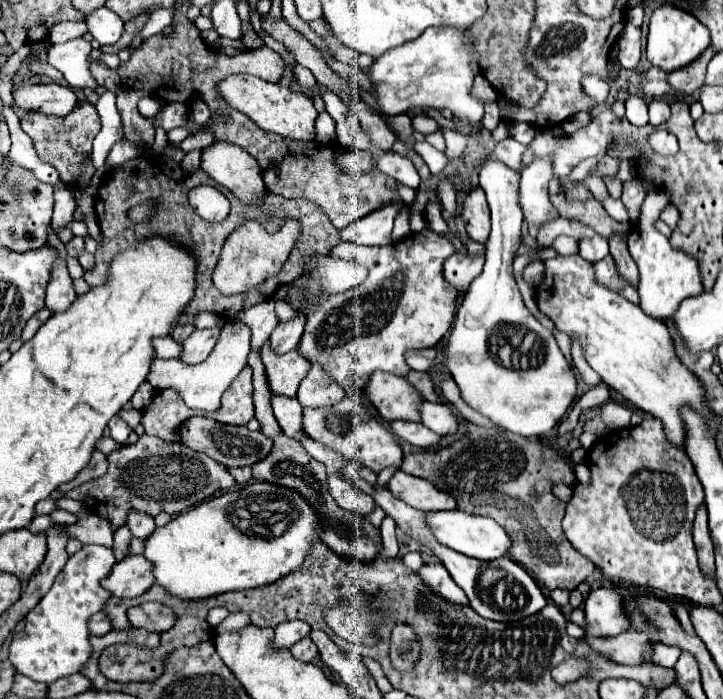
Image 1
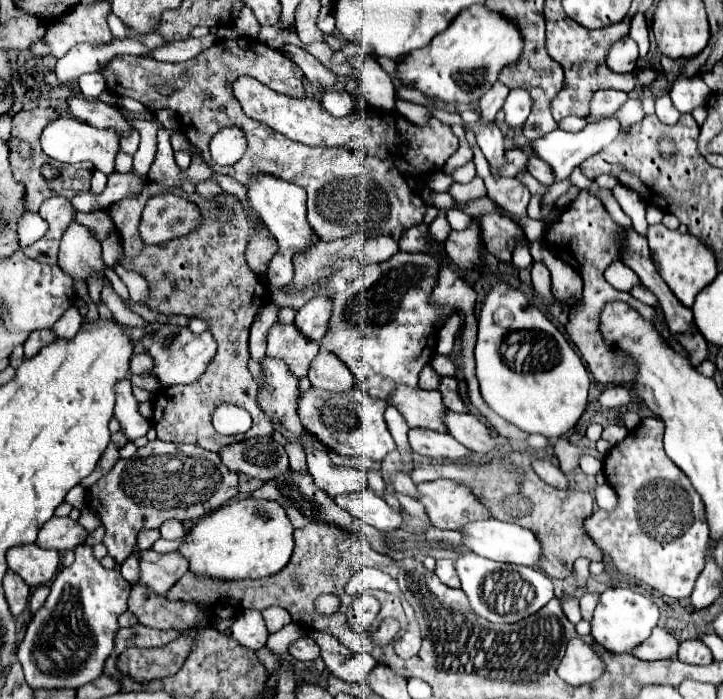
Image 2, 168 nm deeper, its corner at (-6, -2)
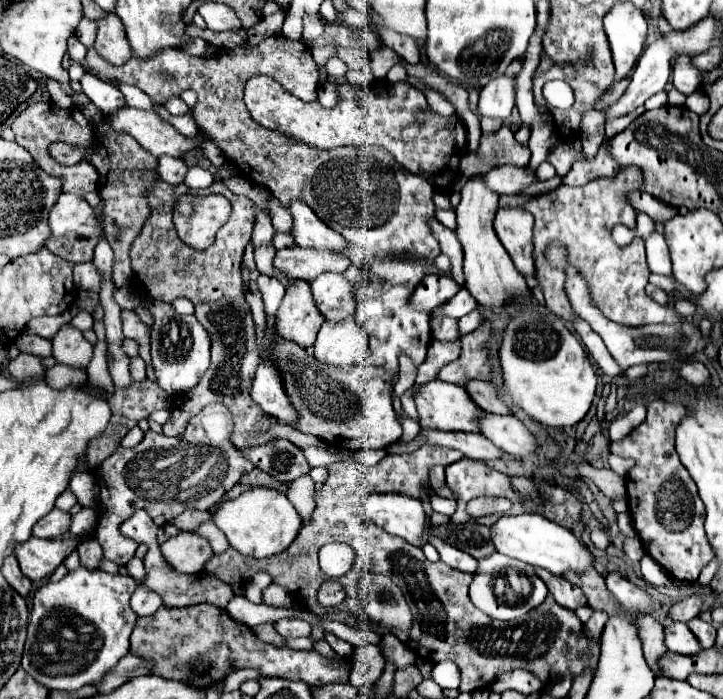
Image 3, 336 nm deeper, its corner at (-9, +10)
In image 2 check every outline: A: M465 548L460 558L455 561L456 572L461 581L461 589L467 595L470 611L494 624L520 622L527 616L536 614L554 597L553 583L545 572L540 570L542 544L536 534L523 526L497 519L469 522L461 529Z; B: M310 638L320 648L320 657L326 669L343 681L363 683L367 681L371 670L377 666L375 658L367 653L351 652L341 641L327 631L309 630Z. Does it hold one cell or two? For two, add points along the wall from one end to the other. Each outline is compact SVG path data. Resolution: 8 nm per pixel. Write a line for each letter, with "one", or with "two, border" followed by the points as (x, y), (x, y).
A: two, border (468, 551), (495, 561), (527, 565), (539, 569)
B: one

